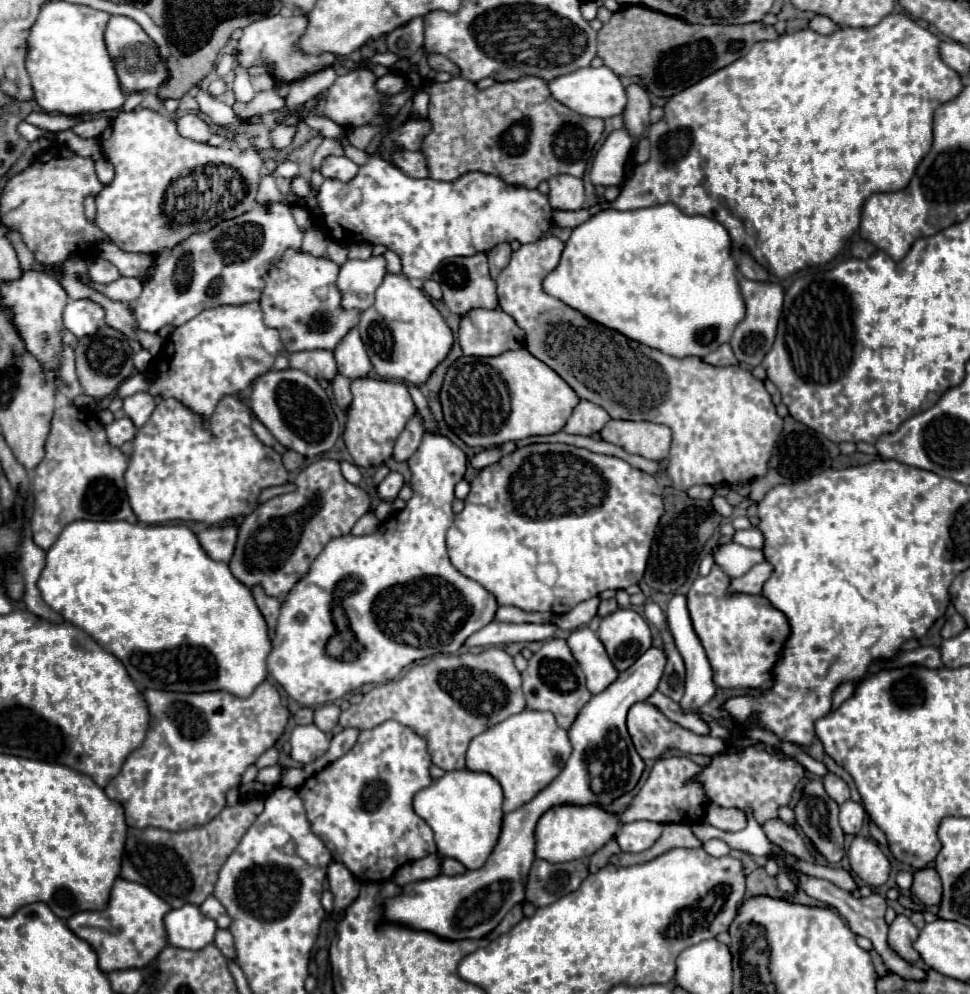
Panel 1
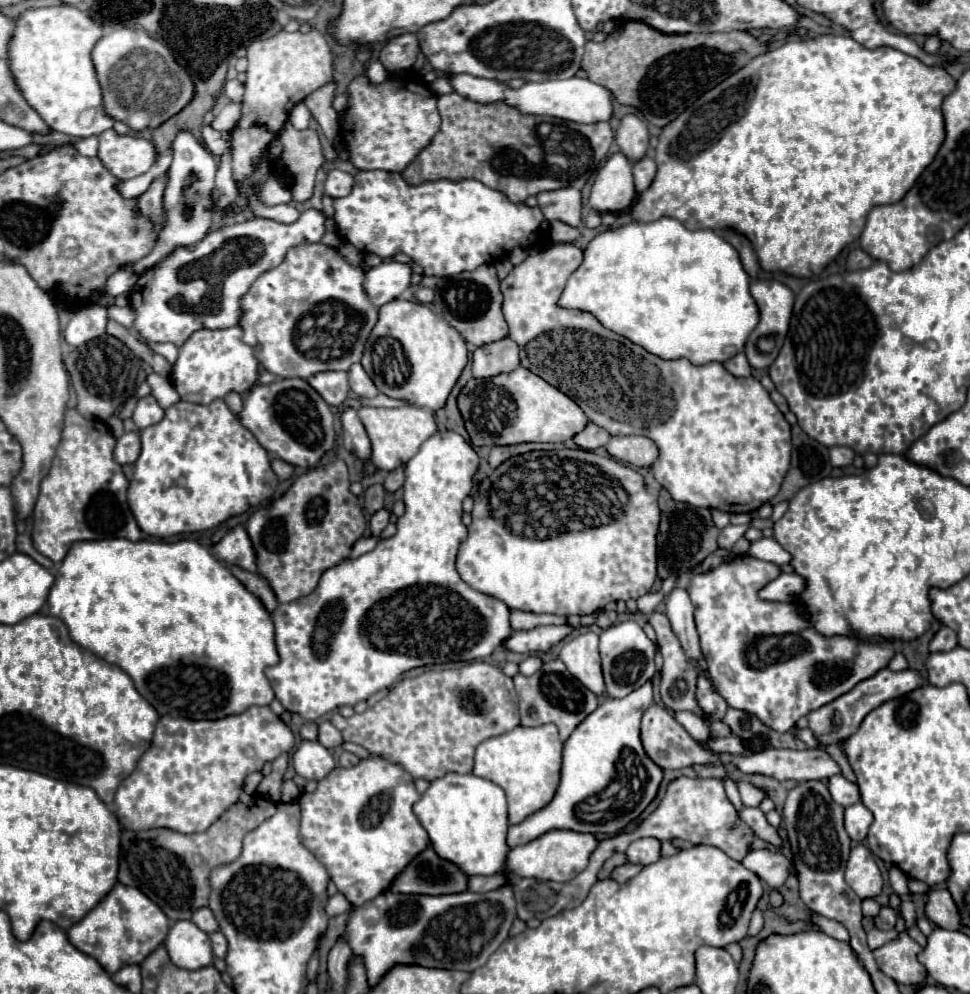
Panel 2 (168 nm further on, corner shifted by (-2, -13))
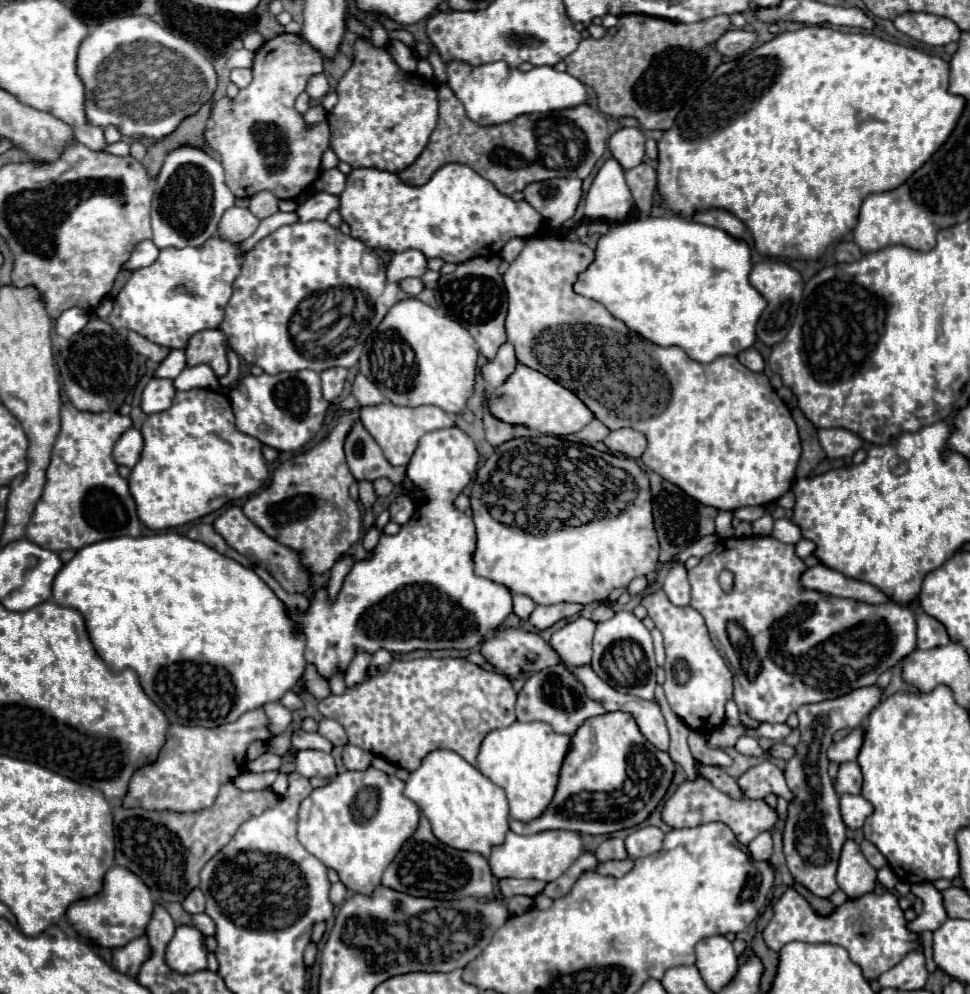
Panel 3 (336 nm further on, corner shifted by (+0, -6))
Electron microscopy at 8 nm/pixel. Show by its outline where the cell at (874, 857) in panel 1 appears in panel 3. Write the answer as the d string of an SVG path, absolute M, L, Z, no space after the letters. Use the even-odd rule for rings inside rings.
M847 839L843 845L837 869L837 883L849 899L857 899L875 889L877 871L869 865L869 861L861 853L859 843L855 843L853 839Z

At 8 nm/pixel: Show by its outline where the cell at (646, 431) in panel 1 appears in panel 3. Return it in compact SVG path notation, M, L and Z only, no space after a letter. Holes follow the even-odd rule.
M635 429L611 431L603 443L609 447L609 451L623 453L625 457L631 457L631 459L639 459L645 453L645 447L647 447L645 435L641 435Z

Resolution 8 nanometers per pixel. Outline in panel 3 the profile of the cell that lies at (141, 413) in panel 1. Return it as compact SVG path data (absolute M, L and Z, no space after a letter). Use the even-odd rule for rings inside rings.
M151 379L141 397L141 411L145 415L161 413L171 407L173 395L175 395L175 387L171 379Z

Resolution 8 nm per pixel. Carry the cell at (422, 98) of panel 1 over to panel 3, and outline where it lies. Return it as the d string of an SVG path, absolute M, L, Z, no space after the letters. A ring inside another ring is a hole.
M363 39L355 43L353 65L337 83L337 95L339 101L327 115L333 129L331 147L335 149L337 157L351 167L375 167L399 173L419 157L437 125L437 87L425 87L421 79L405 75L387 49L375 49L369 41Z

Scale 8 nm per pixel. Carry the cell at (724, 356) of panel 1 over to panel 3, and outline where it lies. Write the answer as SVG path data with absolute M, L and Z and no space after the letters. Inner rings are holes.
M753 347L741 351L741 353L737 355L737 359L739 359L741 365L745 365L745 367L751 369L751 371L763 371L763 357L761 357Z

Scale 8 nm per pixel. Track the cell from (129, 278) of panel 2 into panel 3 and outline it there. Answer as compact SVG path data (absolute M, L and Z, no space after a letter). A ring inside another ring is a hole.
M141 241L135 247L135 251L131 253L129 261L123 265L123 269L137 271L141 267L147 267L147 265L151 265L157 259L157 255L159 255L159 249L153 245L153 241Z

